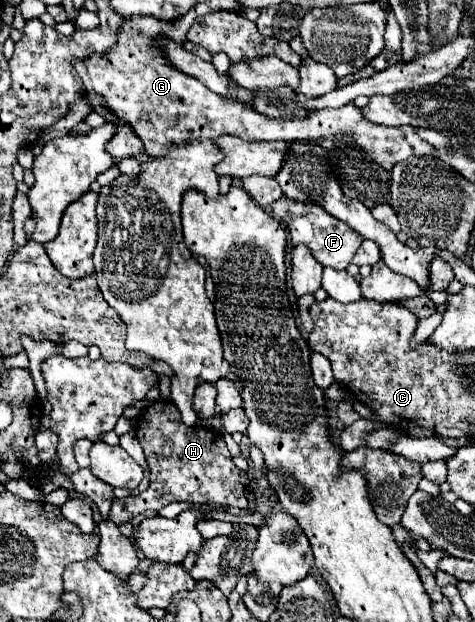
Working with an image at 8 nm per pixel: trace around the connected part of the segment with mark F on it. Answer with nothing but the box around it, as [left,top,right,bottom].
[271,196,363,270]

